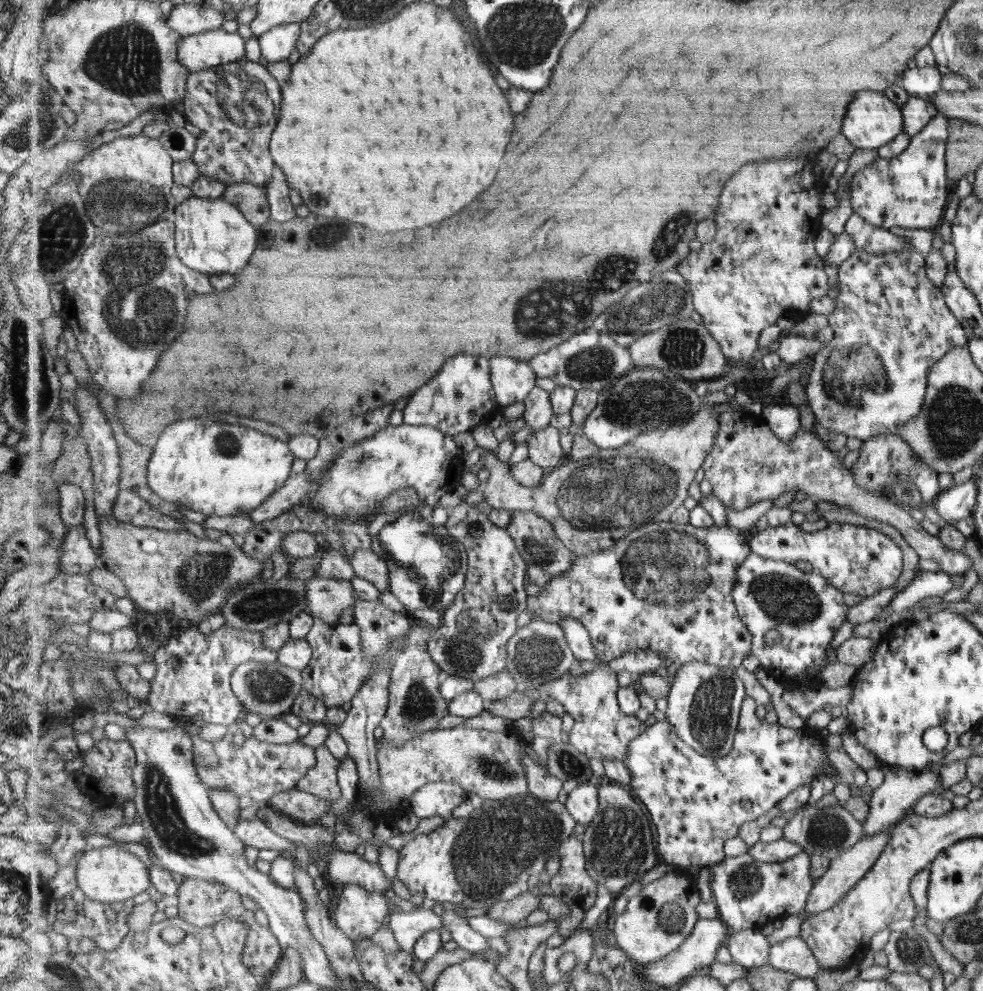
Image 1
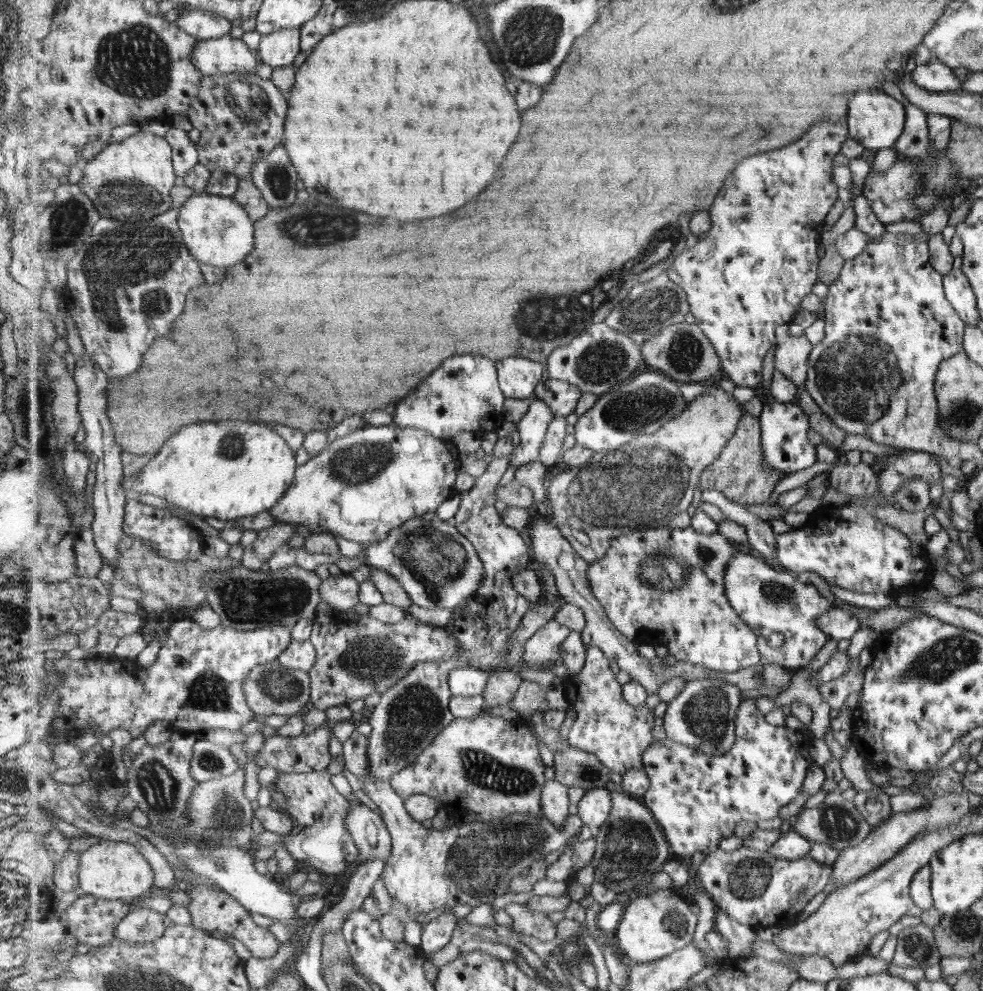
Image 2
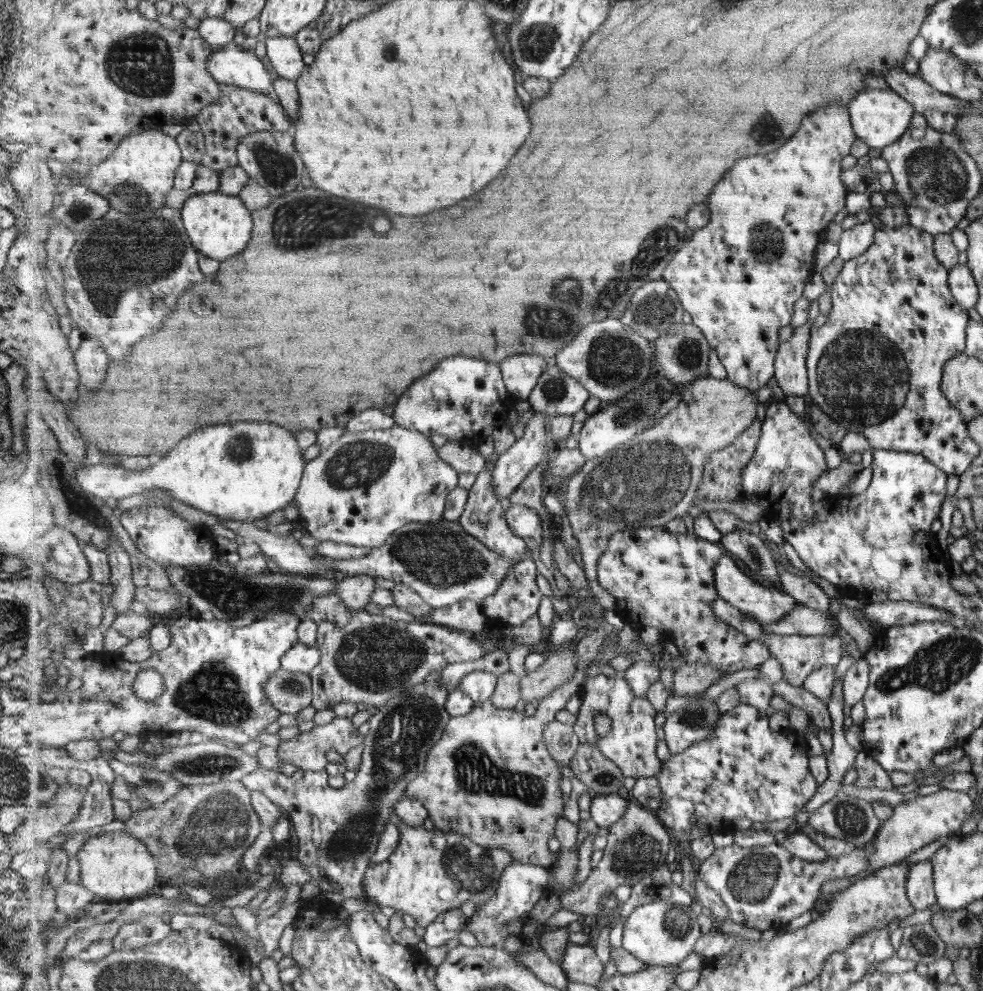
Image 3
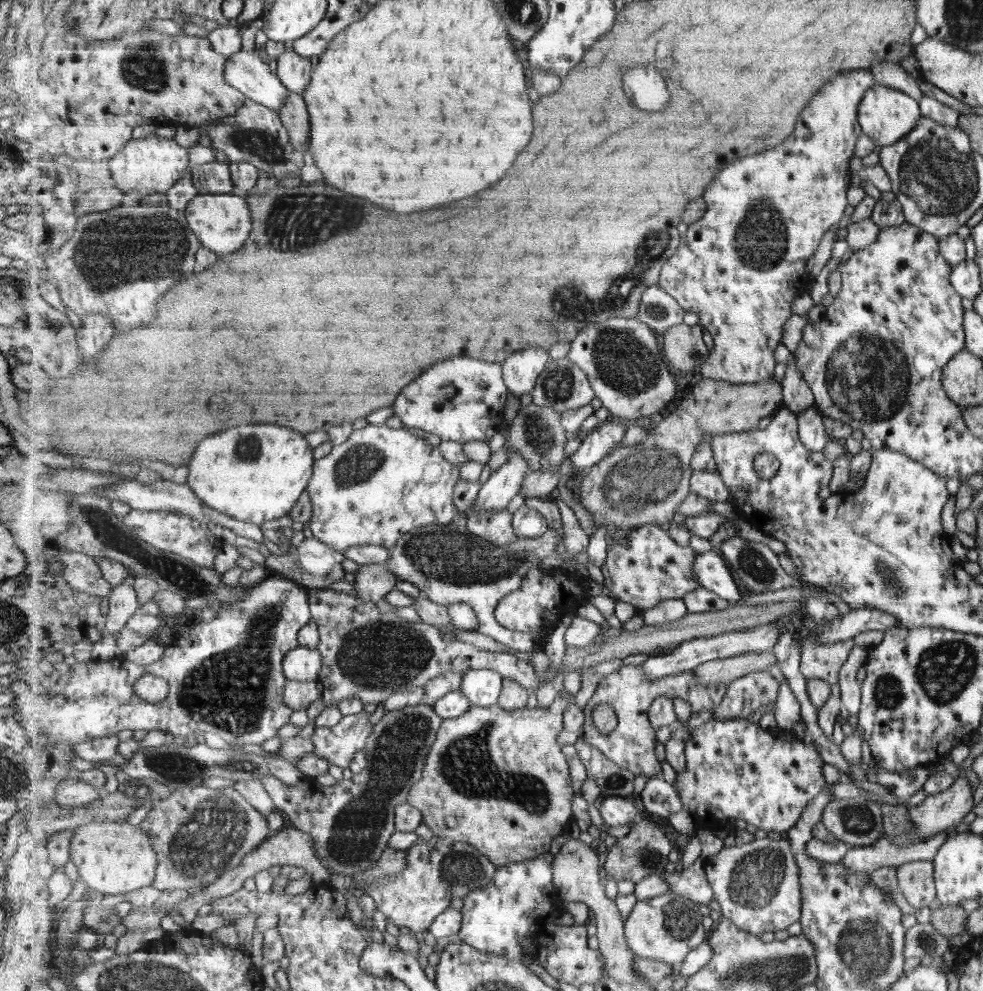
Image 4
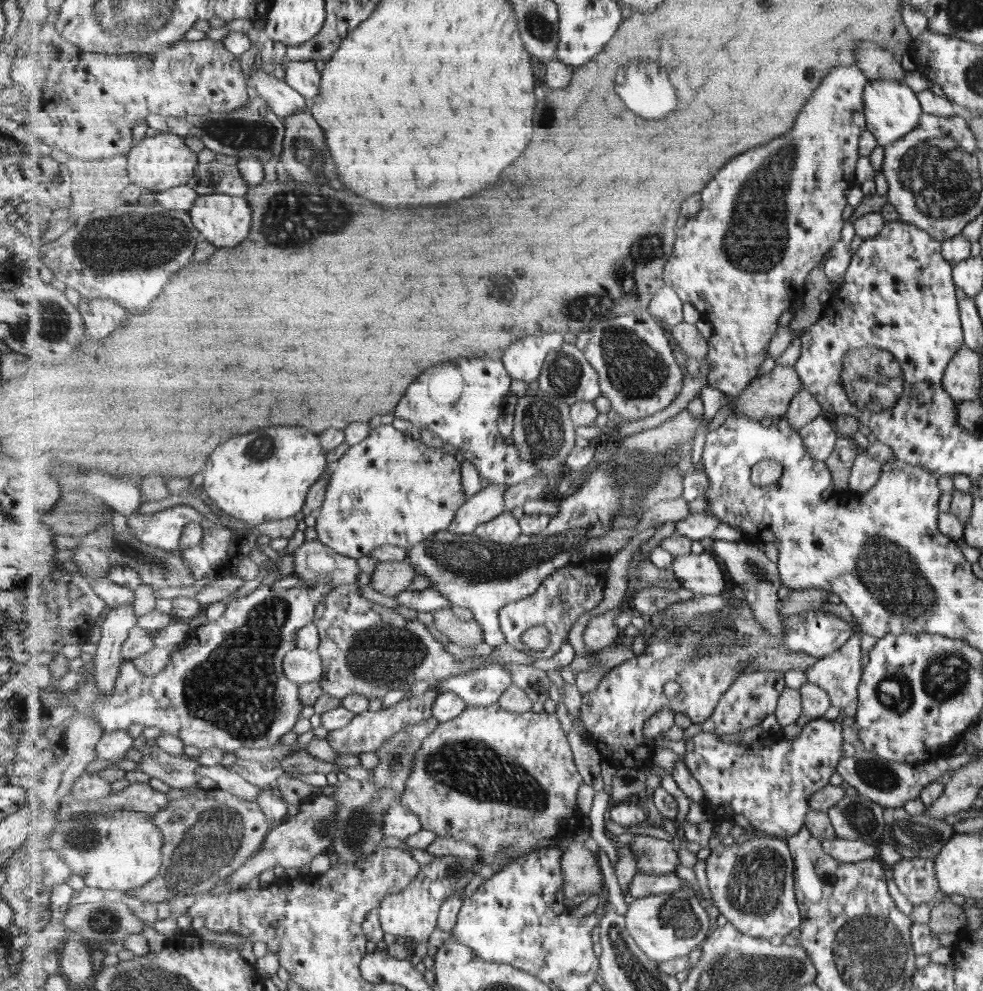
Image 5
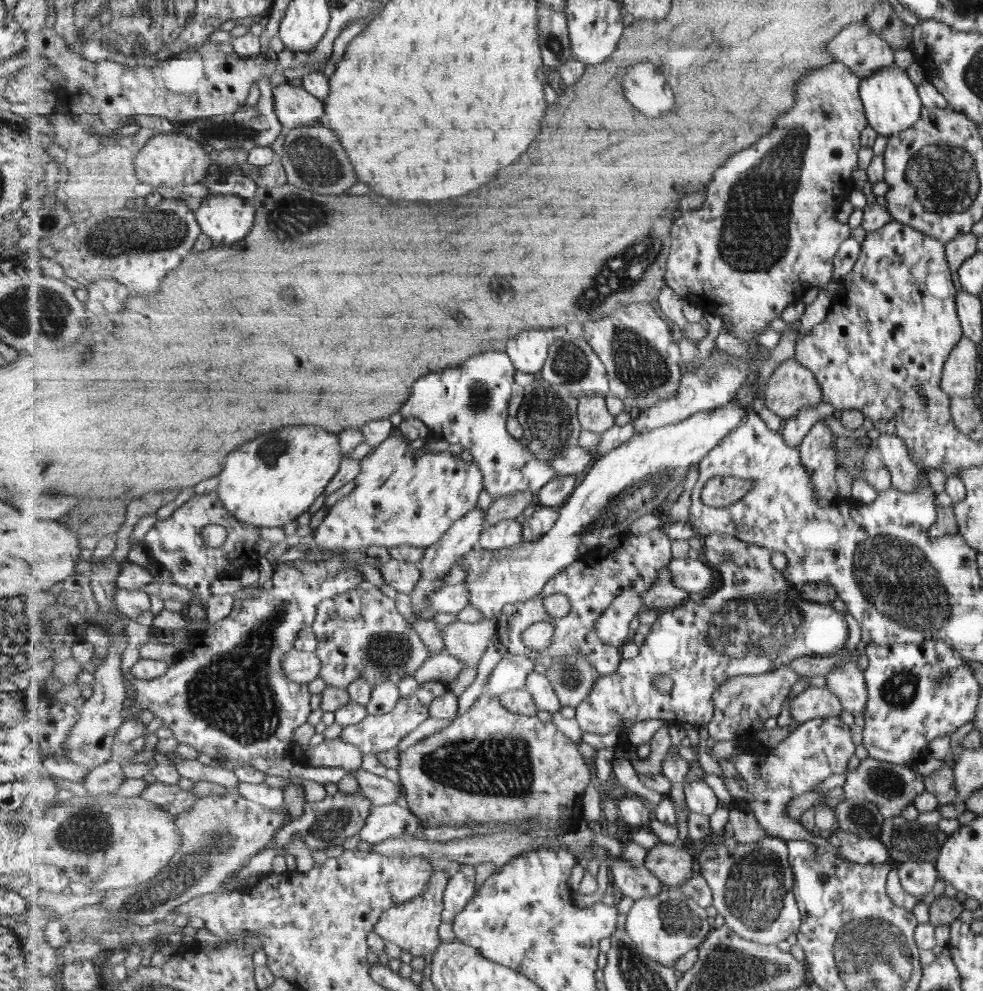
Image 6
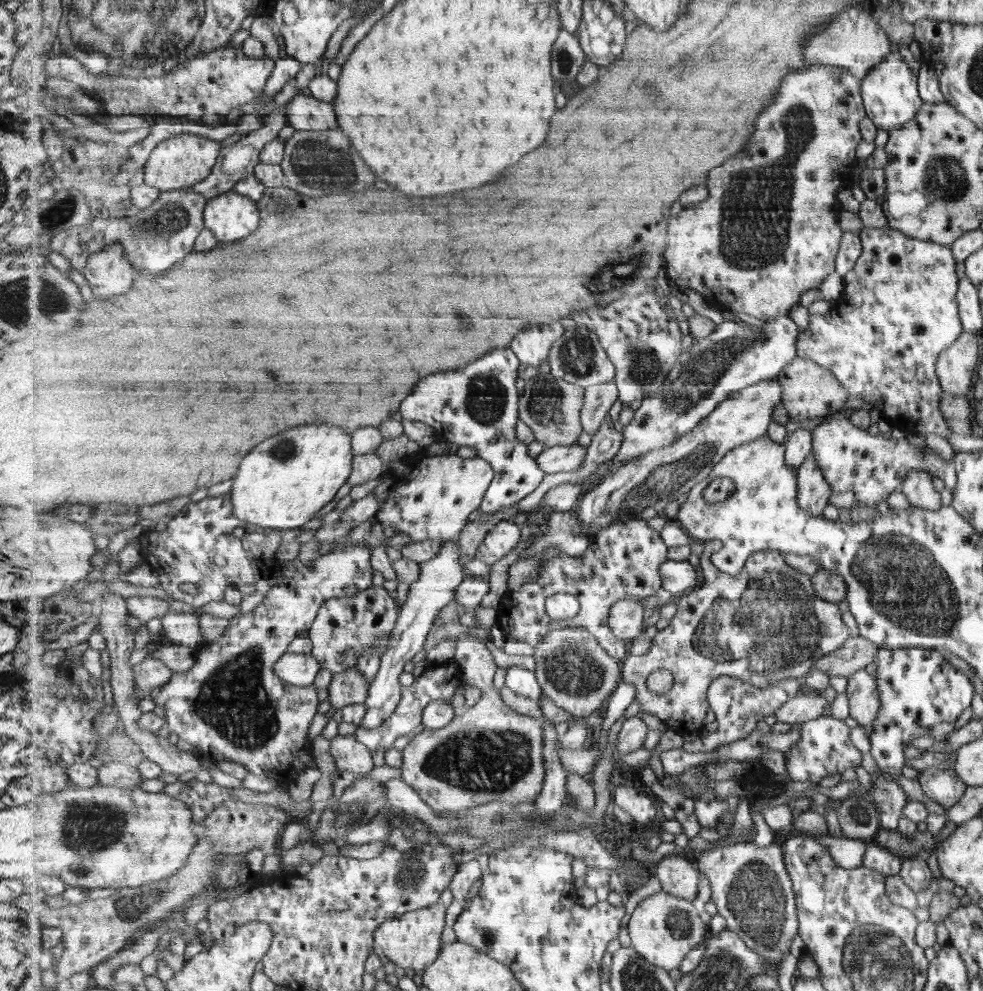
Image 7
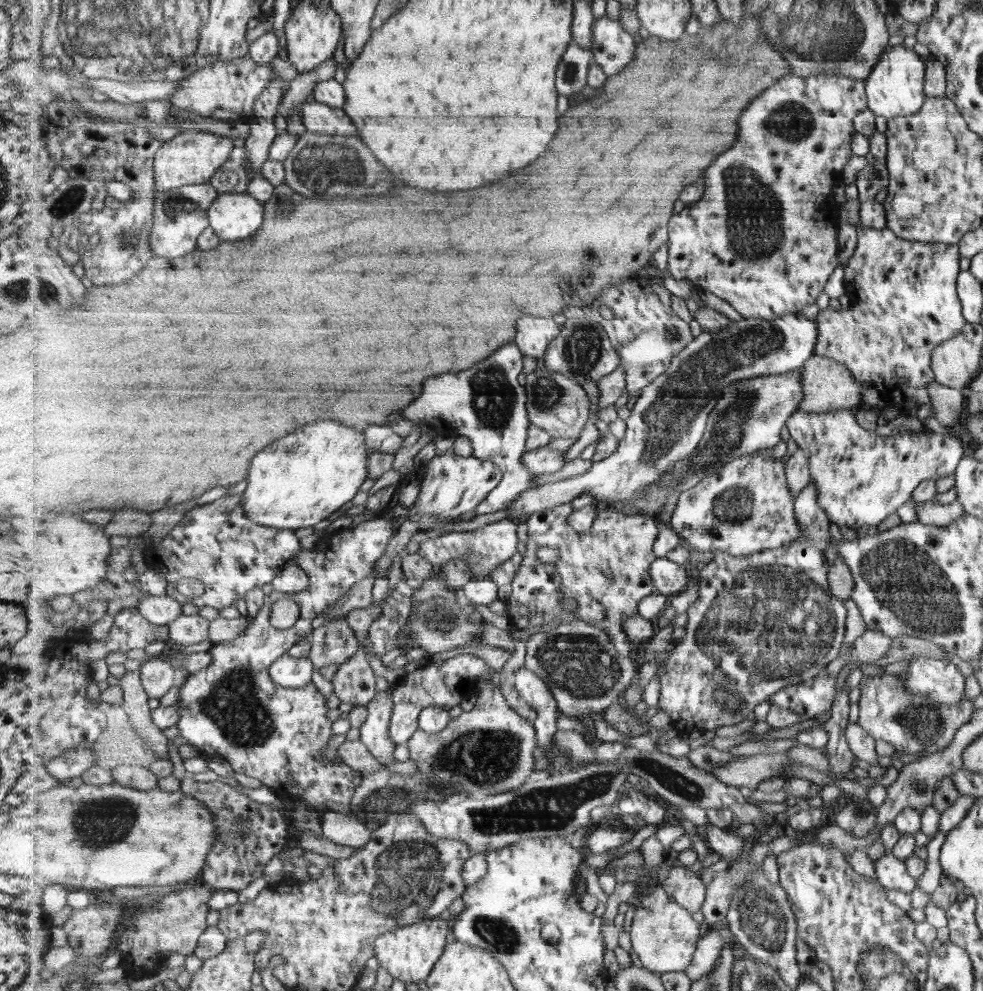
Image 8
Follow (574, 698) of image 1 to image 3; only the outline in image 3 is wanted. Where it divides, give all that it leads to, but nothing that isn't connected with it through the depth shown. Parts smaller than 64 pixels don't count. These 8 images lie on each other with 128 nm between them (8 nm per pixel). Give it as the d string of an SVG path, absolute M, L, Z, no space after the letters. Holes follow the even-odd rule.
M617 674L614 678L595 676L584 681L583 692L579 692L579 695L583 696L583 705L574 724L574 731L581 743L599 745L601 752L621 768L625 777L635 780L642 777L659 777L663 764L657 758L657 724L655 724L657 712L648 696L636 696L622 674ZM597 712L603 712L613 719L613 732L609 732L607 736L599 736L595 730Z

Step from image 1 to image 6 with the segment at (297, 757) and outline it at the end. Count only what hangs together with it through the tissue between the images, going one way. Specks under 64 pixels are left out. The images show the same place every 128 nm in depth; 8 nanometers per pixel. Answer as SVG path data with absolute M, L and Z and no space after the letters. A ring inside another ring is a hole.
M439 681L421 683L416 693L410 697L401 698L392 712L382 716L368 715L362 722L343 728L341 739L361 748L364 753L371 752L377 755L393 750L407 734L411 734L419 724L423 724L429 718L431 704L442 694L445 687L446 684Z

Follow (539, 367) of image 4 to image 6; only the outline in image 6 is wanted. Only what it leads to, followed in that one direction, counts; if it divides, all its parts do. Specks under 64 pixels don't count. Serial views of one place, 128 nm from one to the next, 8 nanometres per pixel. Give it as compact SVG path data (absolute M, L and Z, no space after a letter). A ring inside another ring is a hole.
M563 326L529 330L509 342L507 354L513 360L515 369L527 374L542 372L547 362L551 345L567 334Z

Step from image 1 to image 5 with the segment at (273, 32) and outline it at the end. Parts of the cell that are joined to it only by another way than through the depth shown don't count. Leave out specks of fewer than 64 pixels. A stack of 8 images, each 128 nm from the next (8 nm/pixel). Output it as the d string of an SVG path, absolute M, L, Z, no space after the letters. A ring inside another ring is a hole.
M314 61L309 62L285 62L284 80L303 93L309 102L321 94L321 73L317 70Z

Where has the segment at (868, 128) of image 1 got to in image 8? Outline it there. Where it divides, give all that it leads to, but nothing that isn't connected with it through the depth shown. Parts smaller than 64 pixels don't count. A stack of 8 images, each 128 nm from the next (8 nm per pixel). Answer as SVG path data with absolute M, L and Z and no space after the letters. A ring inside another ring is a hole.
M902 44L885 48L885 52L880 55L880 60L873 67L873 72L866 79L866 92L868 93L868 108L873 111L873 116L883 116L885 120L895 117L912 115L923 106L924 98L924 62L912 50L907 50Z

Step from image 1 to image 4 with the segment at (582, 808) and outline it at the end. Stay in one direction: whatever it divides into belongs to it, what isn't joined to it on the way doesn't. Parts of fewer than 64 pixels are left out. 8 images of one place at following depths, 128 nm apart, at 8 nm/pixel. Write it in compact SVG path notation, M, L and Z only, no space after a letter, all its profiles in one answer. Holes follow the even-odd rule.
M607 797L600 800L598 809L605 826L625 826L631 825L640 819L643 813L639 808L625 797Z

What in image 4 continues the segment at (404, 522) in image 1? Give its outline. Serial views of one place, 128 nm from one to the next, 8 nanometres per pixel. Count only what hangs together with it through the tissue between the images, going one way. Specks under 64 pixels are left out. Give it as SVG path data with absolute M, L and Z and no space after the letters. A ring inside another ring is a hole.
M453 520L451 524L436 523L433 525L413 528L412 532L405 532L396 546L389 549L391 556L387 560L387 567L397 574L399 581L410 582L419 588L421 594L427 596L433 602L440 605L459 604L459 602L467 603L473 606L477 612L479 627L478 631L482 635L491 637L497 643L503 646L520 651L521 653L534 652L534 636L532 632L517 632L505 629L495 616L497 604L501 602L508 594L521 590L523 588L523 580L527 578L529 570L535 567L546 568L550 559L555 558L555 550L557 544L565 540L565 526L560 530L549 529L543 536L526 539L518 538L516 543L511 545L497 545L486 541L483 537L474 535L464 522Z

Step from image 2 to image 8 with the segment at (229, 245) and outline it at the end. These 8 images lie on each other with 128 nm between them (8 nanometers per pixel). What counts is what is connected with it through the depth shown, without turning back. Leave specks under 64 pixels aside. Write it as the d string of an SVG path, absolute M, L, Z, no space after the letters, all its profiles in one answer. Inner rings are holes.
M223 193L208 213L210 226L221 243L242 241L263 226L264 204L247 193Z

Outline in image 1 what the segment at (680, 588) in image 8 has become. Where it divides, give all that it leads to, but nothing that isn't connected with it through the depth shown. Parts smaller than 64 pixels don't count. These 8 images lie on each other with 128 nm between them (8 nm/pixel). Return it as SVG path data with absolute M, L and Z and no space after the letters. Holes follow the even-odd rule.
M751 552L739 567L739 580L733 589L733 598L736 601L741 619L753 634L752 653L758 658L760 667L780 682L786 685L796 685L795 681L800 681L797 677L806 675L813 667L828 663L825 651L835 638L837 630L841 628L841 624L848 620L849 610L851 610L843 600L843 593L815 570L810 573L802 572L789 562L765 559ZM770 630L778 631L781 640L772 646L765 646L765 634Z

